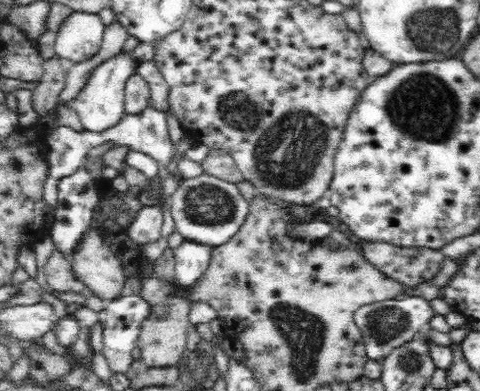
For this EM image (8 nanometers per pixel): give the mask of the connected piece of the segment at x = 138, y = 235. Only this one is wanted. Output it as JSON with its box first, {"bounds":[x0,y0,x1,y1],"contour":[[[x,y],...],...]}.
{"bounds":[124,206,162,248],"contour":[[[143,206],[132,219],[132,223],[126,227],[124,233],[128,235],[130,241],[136,248],[139,245],[150,245],[160,239],[160,229],[162,229],[162,211],[156,206]]]}

